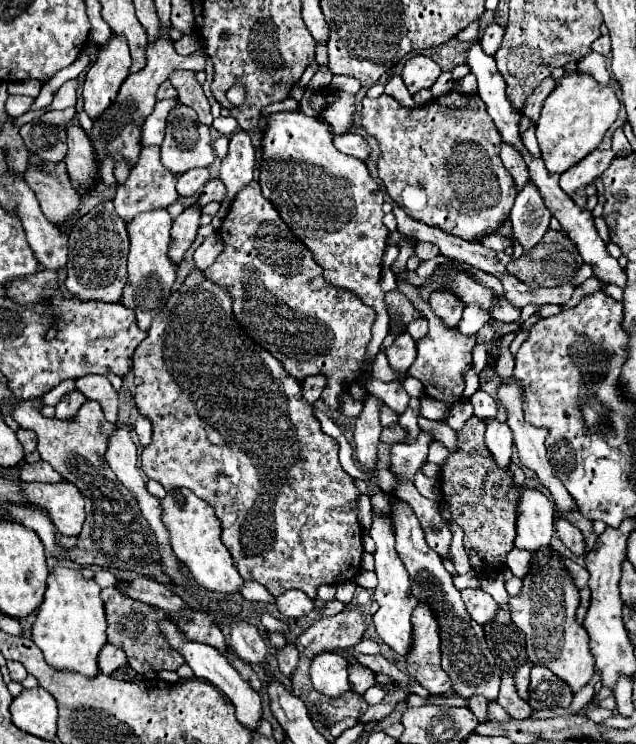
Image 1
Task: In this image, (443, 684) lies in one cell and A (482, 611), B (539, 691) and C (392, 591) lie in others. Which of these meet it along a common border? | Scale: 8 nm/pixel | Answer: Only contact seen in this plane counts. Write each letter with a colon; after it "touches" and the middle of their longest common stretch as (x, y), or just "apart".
A: apart
B: apart
C: touches (412, 629)

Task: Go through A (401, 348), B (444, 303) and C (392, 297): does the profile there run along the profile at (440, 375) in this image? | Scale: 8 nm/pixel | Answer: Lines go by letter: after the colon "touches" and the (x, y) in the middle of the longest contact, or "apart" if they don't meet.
A: touches (415, 358)
B: touches (439, 317)
C: touches (411, 301)

